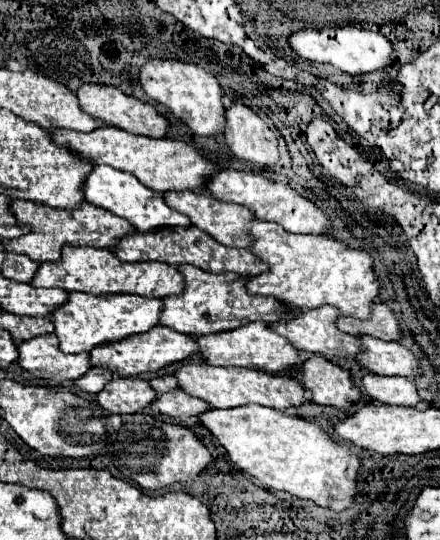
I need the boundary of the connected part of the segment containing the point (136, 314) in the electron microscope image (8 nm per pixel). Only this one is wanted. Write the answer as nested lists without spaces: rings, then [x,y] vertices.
[[[70,293],[70,305],[52,313],[56,335],[60,339],[60,349],[64,353],[88,353],[94,347],[122,341],[130,335],[146,333],[160,323],[160,313],[164,303],[158,299],[138,297],[138,295],[122,295],[122,297],[94,297],[88,293]]]

